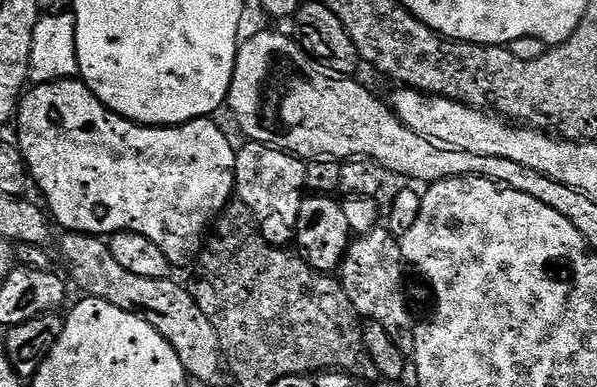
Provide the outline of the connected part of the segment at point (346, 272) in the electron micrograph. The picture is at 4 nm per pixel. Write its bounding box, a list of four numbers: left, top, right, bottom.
[340,226,405,325]

